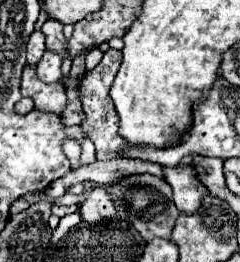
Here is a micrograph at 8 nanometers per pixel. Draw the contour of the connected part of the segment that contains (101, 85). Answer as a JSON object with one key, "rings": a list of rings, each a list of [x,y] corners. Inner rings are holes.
{"rings":[[[109,48],[103,54],[103,60],[83,76],[81,84],[79,84],[79,94],[81,94],[81,104],[83,104],[83,112],[85,112],[85,120],[81,122],[83,132],[93,140],[95,150],[97,150],[97,160],[113,160],[113,158],[123,158],[121,150],[123,148],[143,148],[143,146],[133,146],[123,142],[123,136],[119,136],[119,116],[113,110],[113,102],[109,96],[109,88],[115,80],[115,74],[121,66],[121,52]]]}

